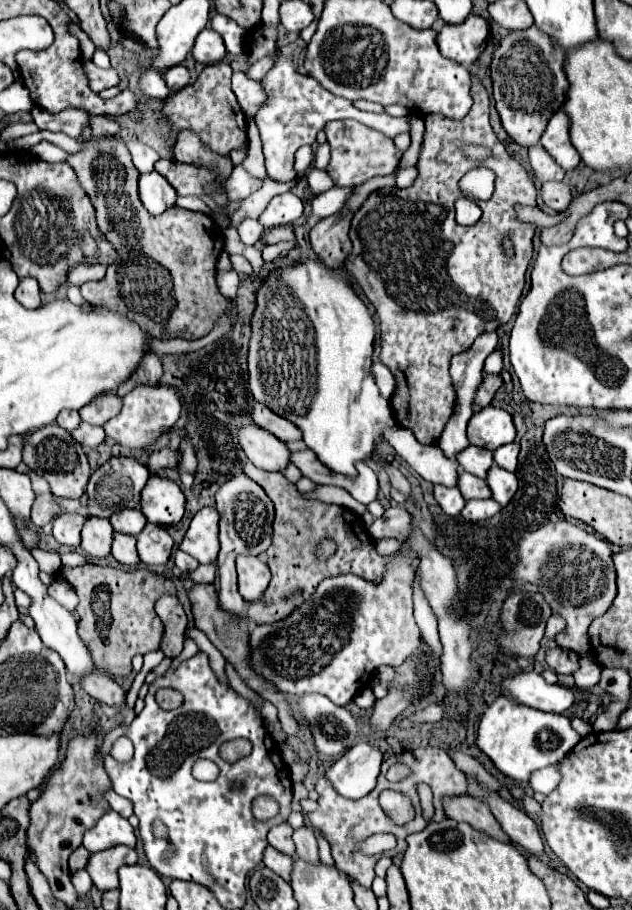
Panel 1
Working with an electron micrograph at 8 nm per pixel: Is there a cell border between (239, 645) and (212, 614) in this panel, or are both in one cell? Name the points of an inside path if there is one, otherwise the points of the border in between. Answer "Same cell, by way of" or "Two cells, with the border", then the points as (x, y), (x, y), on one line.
Same cell, by way of (223, 633)

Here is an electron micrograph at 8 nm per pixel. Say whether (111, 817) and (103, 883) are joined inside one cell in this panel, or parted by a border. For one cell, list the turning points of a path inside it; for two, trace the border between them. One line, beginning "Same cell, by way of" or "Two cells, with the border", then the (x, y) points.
Two cells, with the border (90, 853), (104, 851), (110, 849), (111, 847), (116, 847), (119, 845), (126, 845), (127, 847), (135, 848)

